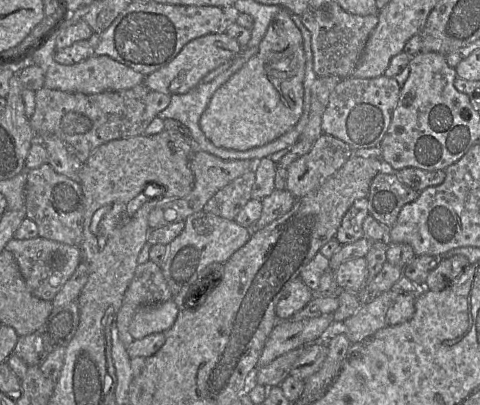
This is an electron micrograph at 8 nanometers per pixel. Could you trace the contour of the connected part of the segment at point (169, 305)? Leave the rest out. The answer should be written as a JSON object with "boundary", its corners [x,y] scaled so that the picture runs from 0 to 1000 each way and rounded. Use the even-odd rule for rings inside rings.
{"boundary":[[[360,741],[302,753],[290,760],[269,800],[269,820],[279,837],[296,837],[317,822],[354,812],[373,763]]]}

